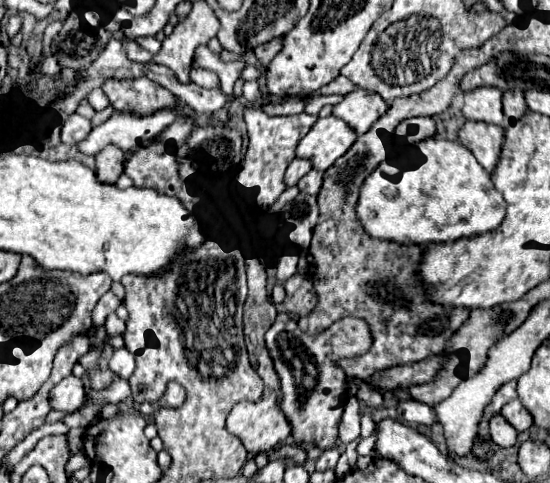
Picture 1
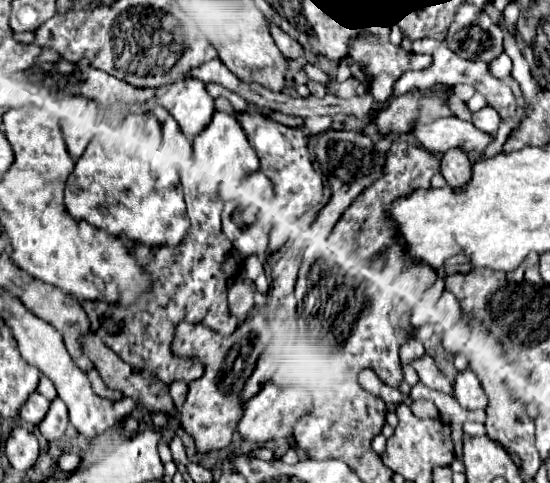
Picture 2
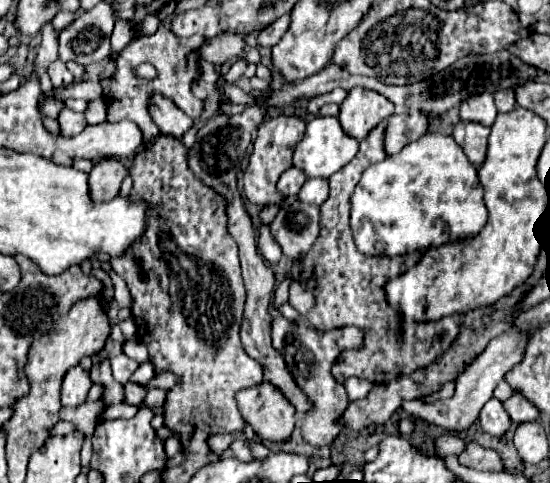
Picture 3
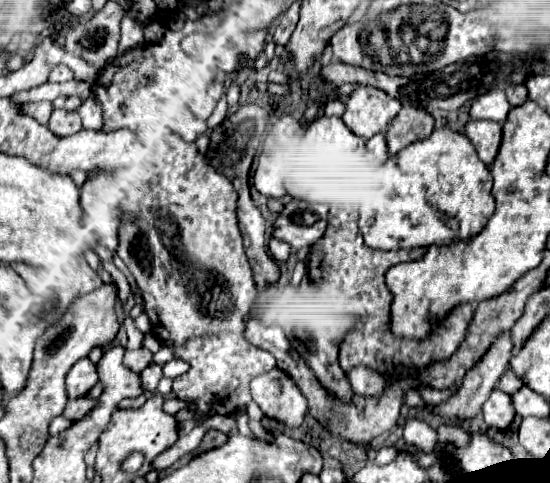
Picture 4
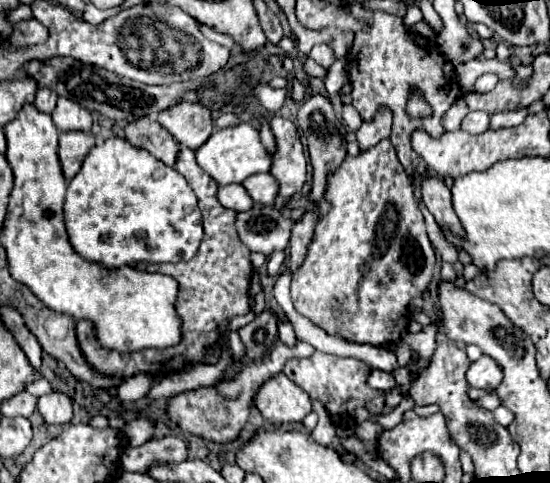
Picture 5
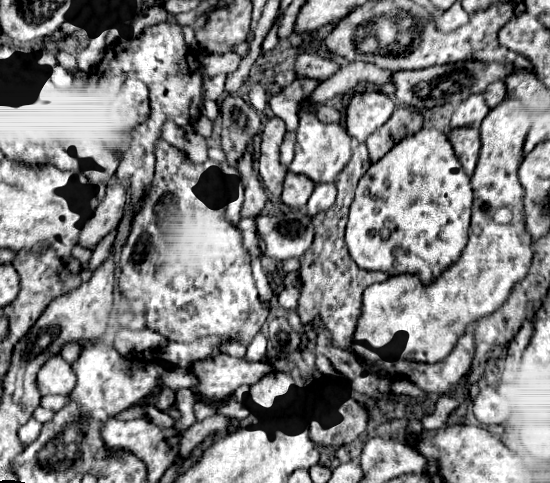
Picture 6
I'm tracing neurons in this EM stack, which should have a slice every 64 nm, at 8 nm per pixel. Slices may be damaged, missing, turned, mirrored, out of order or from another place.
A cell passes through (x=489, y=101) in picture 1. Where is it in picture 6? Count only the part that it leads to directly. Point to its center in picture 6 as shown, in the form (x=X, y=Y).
(x=471, y=112)

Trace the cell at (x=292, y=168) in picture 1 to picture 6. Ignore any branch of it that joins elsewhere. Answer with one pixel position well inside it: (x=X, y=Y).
(x=297, y=189)

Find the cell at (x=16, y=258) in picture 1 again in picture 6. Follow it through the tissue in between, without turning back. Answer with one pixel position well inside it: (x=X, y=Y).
(x=0, y=284)

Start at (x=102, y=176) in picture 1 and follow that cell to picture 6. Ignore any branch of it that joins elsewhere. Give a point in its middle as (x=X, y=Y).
(x=109, y=213)

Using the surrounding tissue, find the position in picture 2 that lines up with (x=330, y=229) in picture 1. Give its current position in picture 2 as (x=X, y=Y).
(x=207, y=235)

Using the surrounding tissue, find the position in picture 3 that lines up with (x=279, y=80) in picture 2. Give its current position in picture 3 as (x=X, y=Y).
(x=274, y=76)

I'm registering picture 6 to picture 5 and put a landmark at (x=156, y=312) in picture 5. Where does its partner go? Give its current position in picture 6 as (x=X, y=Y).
(x=388, y=320)

